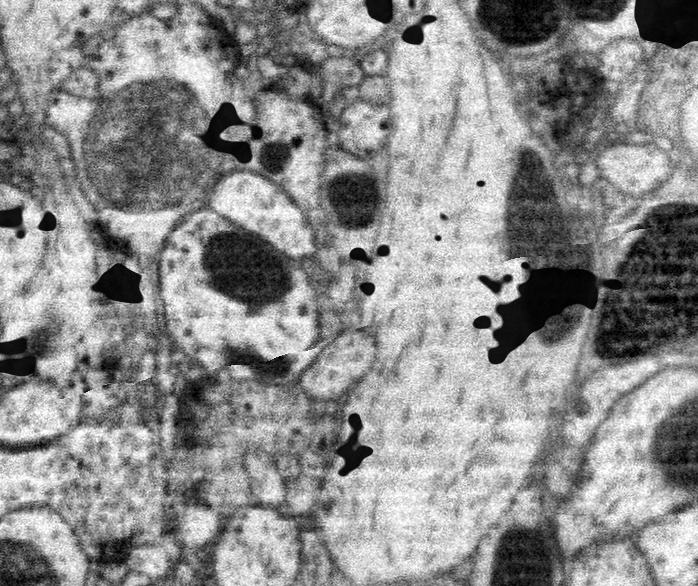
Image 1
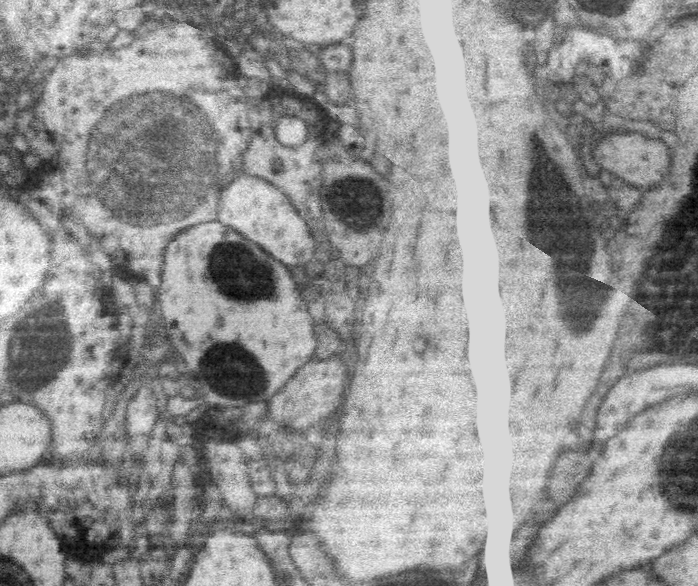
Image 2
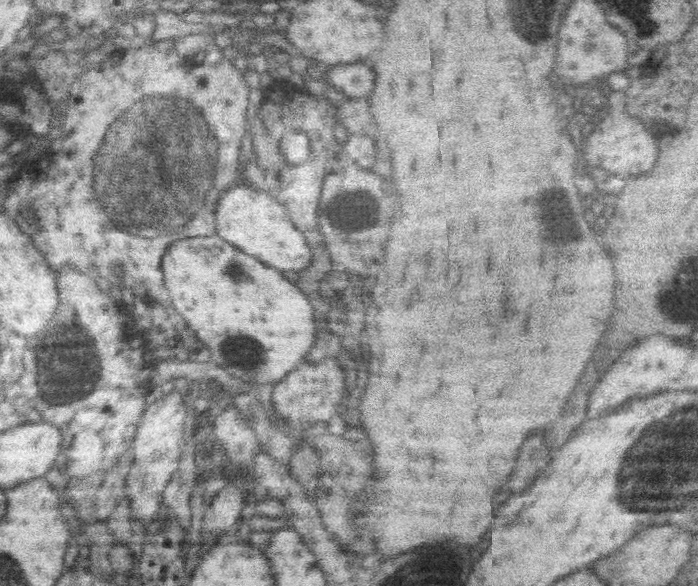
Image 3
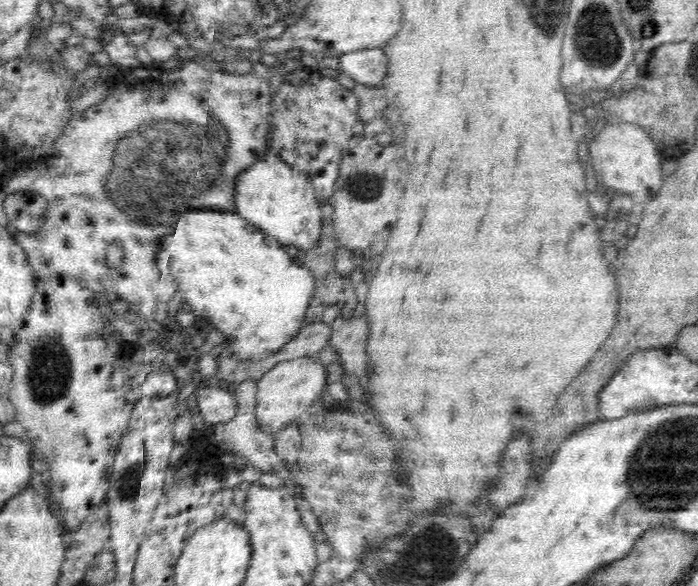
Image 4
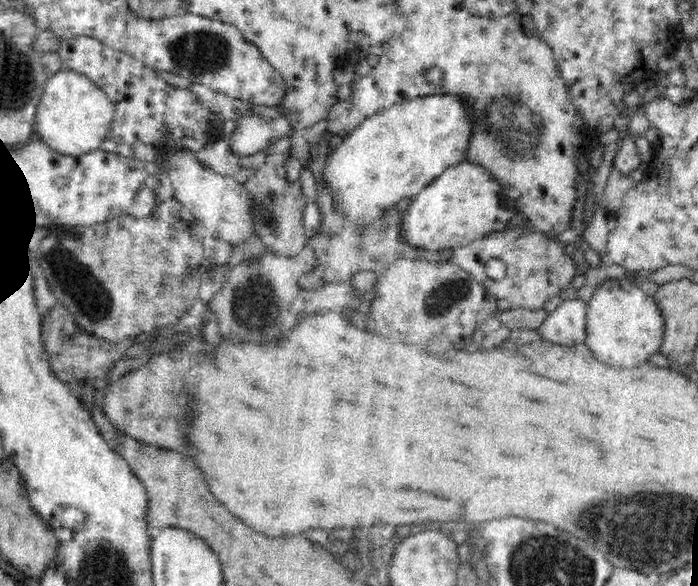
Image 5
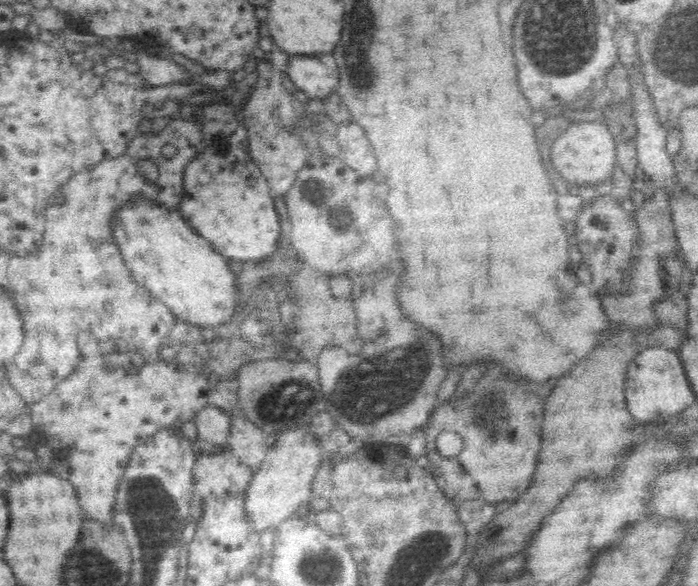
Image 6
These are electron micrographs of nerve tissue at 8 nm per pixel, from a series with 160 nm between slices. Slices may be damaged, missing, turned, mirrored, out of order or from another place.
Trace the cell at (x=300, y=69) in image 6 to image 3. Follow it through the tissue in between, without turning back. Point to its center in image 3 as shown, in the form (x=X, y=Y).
(x=355, y=80)

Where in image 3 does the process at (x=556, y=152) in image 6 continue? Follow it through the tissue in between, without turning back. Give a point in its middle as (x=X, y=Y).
(x=619, y=144)

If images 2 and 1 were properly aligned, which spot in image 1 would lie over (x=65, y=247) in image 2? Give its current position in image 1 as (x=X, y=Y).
(x=57, y=240)

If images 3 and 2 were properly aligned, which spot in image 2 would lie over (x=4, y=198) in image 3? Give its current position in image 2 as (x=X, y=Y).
(x=6, y=195)

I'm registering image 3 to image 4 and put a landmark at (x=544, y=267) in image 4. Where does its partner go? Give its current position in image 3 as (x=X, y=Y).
(x=540, y=261)

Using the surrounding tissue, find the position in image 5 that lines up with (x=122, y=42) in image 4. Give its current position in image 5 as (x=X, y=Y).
(x=649, y=110)

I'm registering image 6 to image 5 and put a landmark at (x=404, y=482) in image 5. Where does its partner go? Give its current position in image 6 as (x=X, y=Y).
(x=517, y=191)

